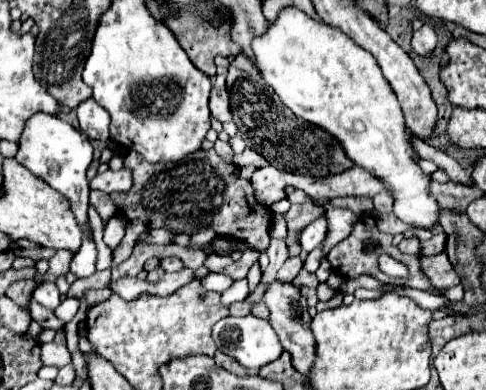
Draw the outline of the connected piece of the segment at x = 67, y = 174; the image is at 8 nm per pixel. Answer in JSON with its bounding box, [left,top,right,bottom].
[16,113,92,229]

